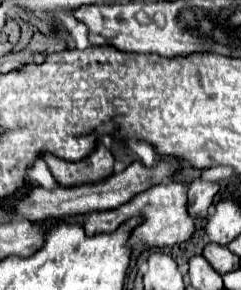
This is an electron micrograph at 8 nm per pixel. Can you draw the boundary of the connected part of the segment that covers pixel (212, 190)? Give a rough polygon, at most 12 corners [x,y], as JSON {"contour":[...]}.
{"contour":[[197,178],[189,188],[189,212],[207,216],[217,182]]}

